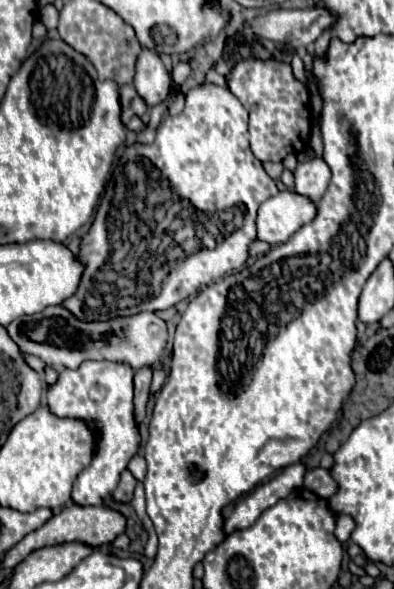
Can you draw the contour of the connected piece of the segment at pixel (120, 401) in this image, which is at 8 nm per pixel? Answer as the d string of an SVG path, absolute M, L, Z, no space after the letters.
M84 361L78 369L62 369L54 385L46 385L48 409L56 417L86 421L98 435L96 453L86 469L80 471L72 499L78 505L102 505L116 489L120 473L140 447L140 423L134 413L134 369L128 363L114 361Z

